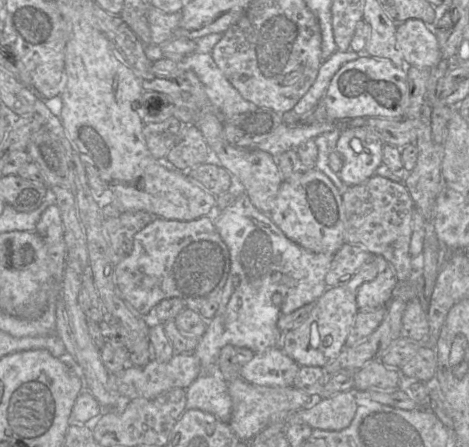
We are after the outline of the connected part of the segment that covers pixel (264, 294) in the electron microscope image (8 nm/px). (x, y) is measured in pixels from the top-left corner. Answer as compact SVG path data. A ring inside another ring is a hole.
M235 180L234 190L231 193L236 195L236 200L231 206L229 206L228 208L220 212L217 212L218 207L216 206L214 208L213 214L210 214L207 216L212 219L213 224L215 225L218 233L220 234L222 240L228 247L228 250L230 253L230 271L228 274L227 281L218 298L219 307L217 308L217 311L215 315L212 317L212 319L208 321L207 330L204 333L204 335L200 338L196 349L193 351L193 353L199 358L200 363L201 363L201 375L199 375L186 389L186 405L185 405L185 411L189 409L198 409L203 412L212 414L218 420L224 423L228 423L230 420L230 416L232 413L232 399L228 391L227 381L222 377L221 374L217 374L218 358L219 358L220 350L225 345L246 347L252 350L253 352L263 351L271 347L281 347L282 349L282 339L283 339L284 333L280 331L277 327L277 321L279 317L281 315L290 314L307 304L316 302L322 296L324 291L327 289L327 285L325 283L325 276L328 272L328 269L332 260L332 256L325 255L322 253L311 252L299 246L298 244L290 240L289 238L287 238L286 235L280 230L280 228L270 219L269 215L264 214L262 211L256 208L250 201L248 195L243 190L241 190L240 187L236 186L236 180Z

